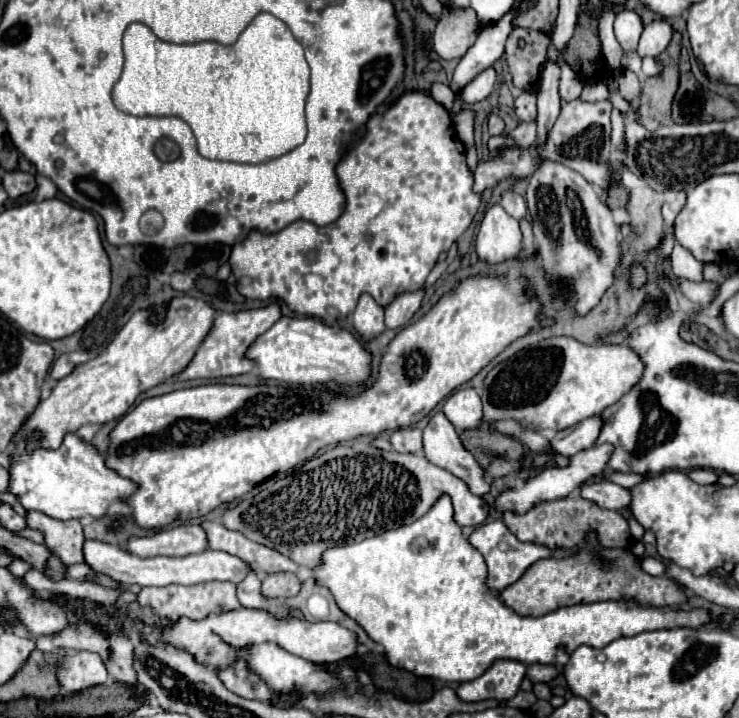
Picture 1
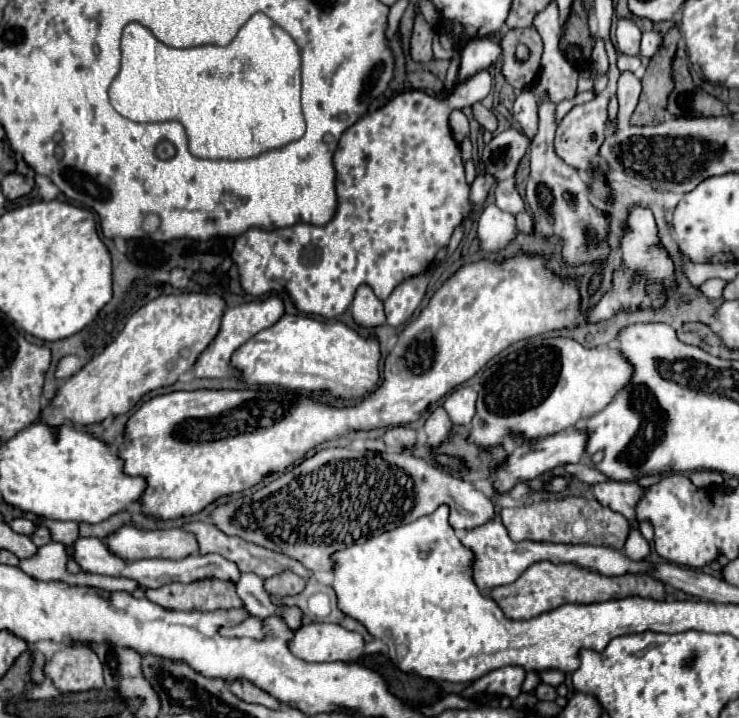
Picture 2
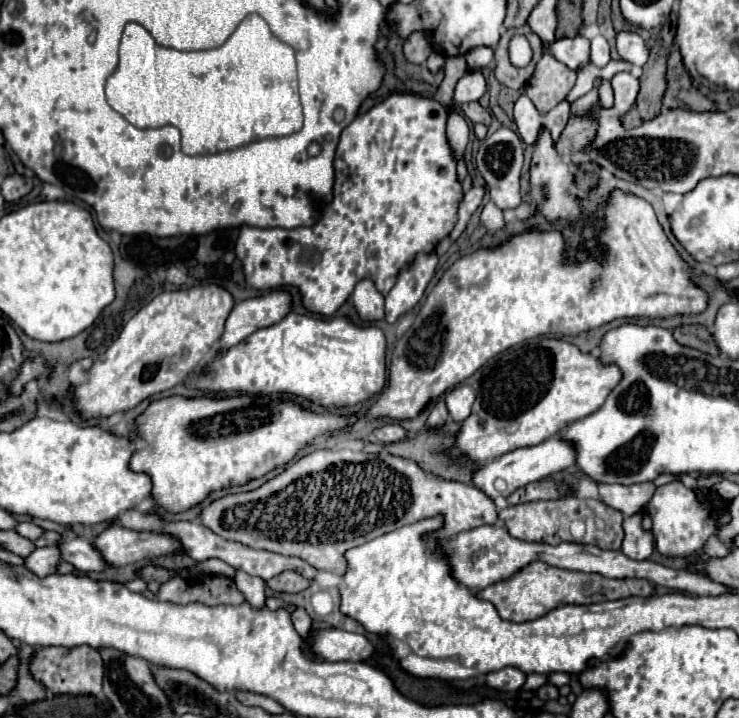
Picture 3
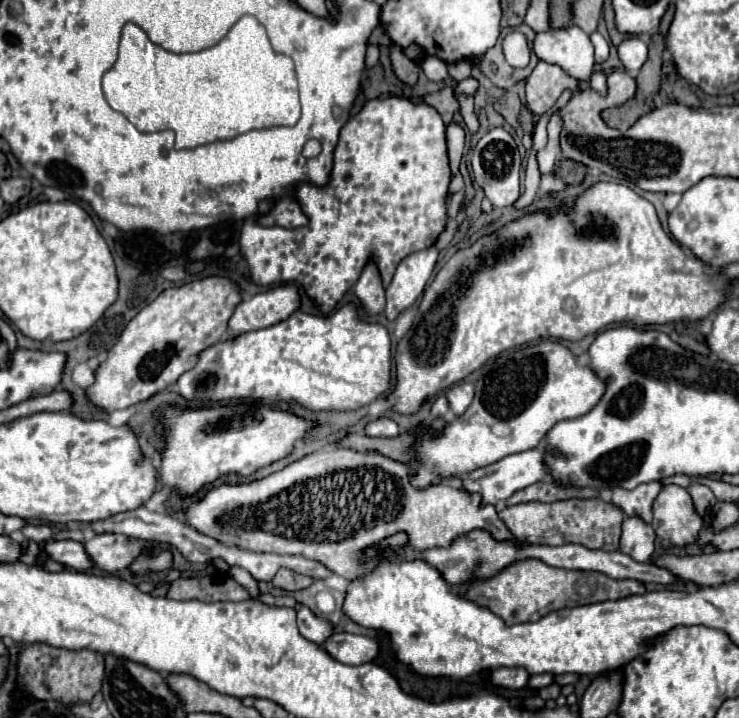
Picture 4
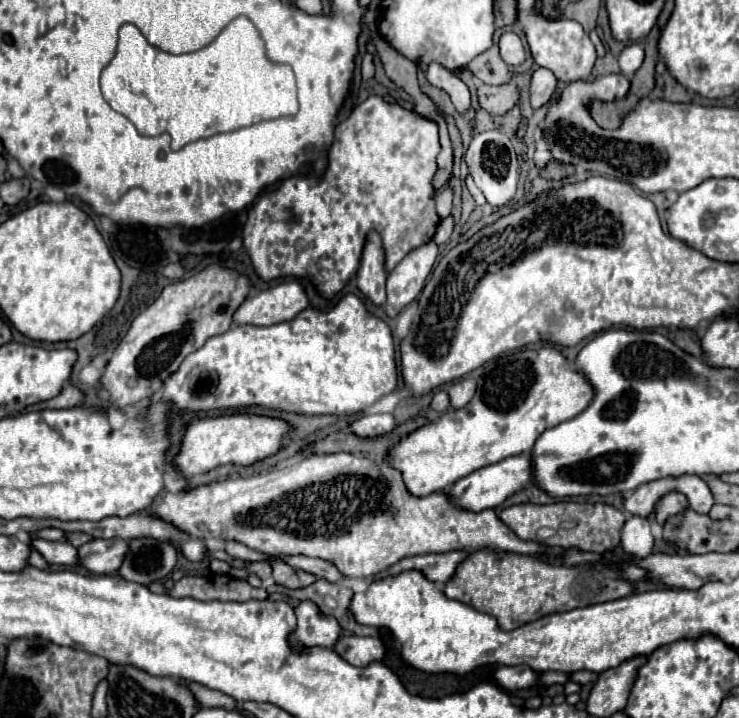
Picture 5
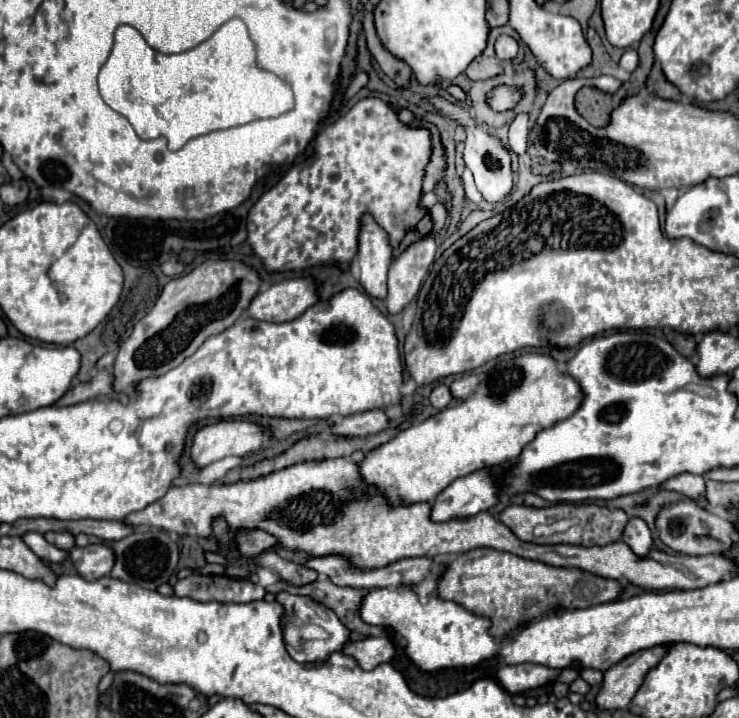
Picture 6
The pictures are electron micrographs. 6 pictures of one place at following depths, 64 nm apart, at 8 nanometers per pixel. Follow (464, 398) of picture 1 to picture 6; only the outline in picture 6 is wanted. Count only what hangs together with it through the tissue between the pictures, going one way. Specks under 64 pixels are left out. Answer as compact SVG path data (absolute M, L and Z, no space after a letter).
M466 374L466 376L462 376L462 378L458 378L450 384L450 392L452 392L454 398L464 400L476 390L476 386L478 386L478 376L476 374Z

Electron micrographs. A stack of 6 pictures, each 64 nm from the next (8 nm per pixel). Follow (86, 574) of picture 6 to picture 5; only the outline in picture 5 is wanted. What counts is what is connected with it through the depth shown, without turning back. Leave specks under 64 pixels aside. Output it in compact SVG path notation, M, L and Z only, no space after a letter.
M92 540L78 548L78 562L92 574L114 574L124 560L126 540Z

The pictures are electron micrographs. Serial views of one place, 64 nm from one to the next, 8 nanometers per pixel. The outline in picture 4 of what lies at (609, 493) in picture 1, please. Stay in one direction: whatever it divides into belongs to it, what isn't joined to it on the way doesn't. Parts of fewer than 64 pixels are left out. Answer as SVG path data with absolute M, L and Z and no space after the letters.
M646 482L636 486L634 490L624 490L624 488L614 488L612 490L612 502L618 504L626 516L640 516L642 520L650 522L652 516L652 502L664 488L662 482Z

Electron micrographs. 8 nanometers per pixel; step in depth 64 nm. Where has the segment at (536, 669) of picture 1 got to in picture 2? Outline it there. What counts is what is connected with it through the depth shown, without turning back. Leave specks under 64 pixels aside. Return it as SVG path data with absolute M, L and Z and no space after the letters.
M546 670L546 672L540 672L540 678L542 678L544 684L550 684L550 686L557 687L564 682L566 674L560 672L560 670Z

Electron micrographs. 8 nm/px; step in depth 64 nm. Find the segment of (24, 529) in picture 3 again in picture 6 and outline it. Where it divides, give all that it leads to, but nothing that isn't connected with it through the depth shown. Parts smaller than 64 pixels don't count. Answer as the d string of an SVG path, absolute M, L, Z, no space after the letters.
M46 532L44 538L62 550L70 550L74 546L74 536L70 532Z

